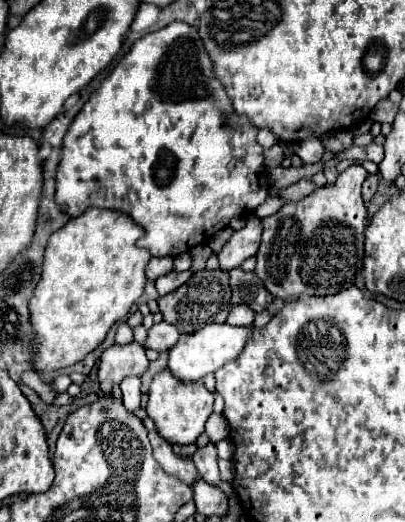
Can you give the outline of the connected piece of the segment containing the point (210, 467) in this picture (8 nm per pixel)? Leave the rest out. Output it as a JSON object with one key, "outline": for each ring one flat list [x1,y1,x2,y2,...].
{"outline":[[205,445,201,449,197,449,193,453,193,463,199,471,199,477,205,479,207,483,213,483,215,487,221,487,221,491,225,491,227,497,231,497,235,491,231,487,231,483,223,481,217,469,217,447,215,445]]}

